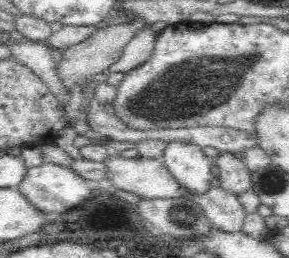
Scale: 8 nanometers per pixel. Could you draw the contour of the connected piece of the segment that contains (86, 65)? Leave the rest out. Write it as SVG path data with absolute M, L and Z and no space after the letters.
M134 16L128 22L112 24L104 29L99 29L88 39L64 51L61 62L57 64L57 76L70 90L75 85L83 85L97 73L103 73L111 65L114 65L122 57L124 48L130 43L130 40L134 39L140 31L148 27L150 27L150 23L146 23L142 18Z

